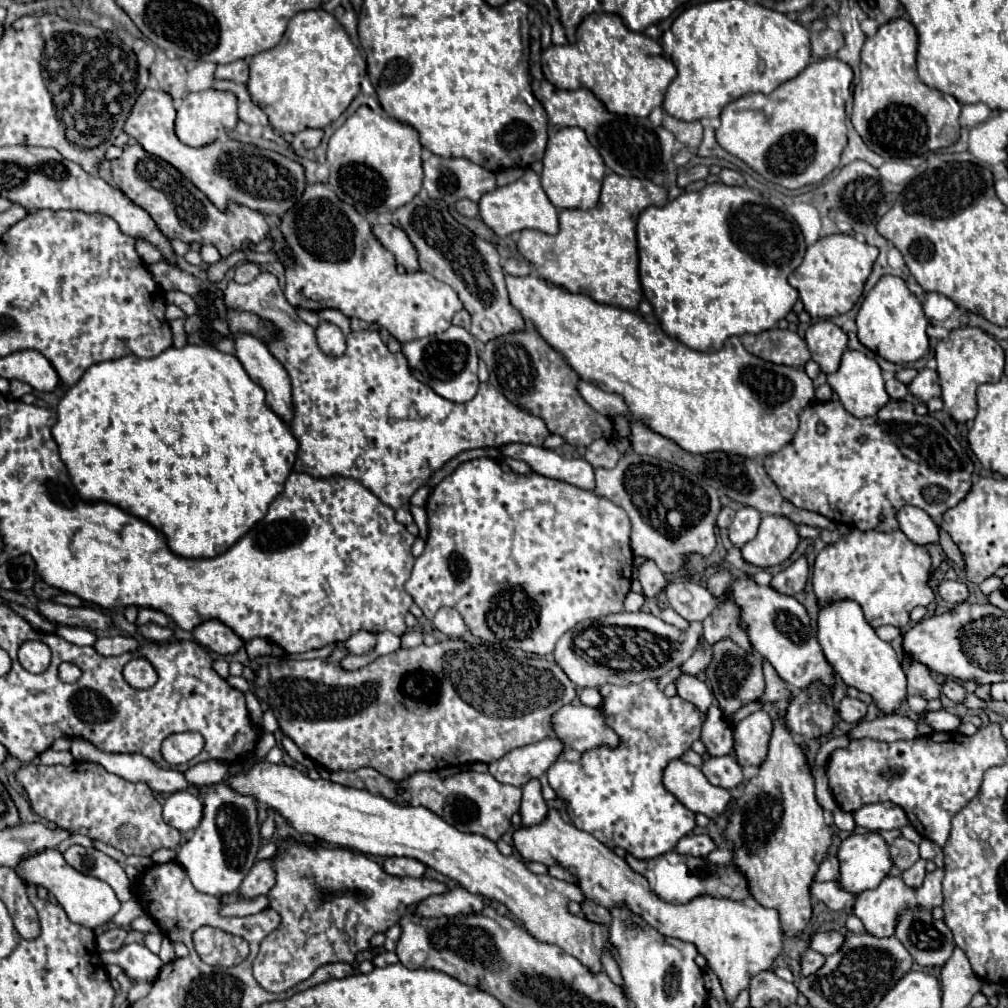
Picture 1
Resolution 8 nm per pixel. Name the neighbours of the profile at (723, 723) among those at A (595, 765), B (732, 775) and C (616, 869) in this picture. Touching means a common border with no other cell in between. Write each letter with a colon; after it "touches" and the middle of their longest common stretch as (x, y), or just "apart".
A: touches (701, 726)
B: touches (721, 755)
C: apart

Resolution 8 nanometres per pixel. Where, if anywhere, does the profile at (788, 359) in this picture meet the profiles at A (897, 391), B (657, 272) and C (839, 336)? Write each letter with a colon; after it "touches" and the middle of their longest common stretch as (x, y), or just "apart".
A: apart
B: touches (758, 333)
C: touches (807, 348)

